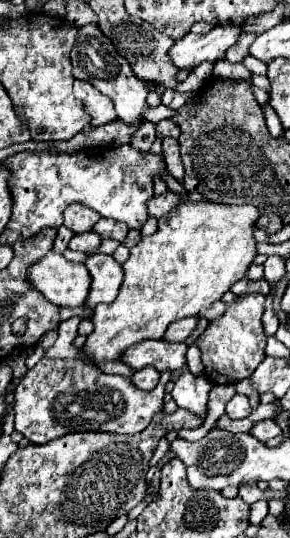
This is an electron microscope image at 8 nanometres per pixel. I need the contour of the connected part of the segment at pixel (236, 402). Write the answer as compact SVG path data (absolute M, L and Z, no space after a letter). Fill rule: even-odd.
M236 394L236 396L226 404L226 414L228 414L232 420L246 418L246 416L250 416L250 412L252 412L252 406L250 406L248 398L242 396L242 394Z

